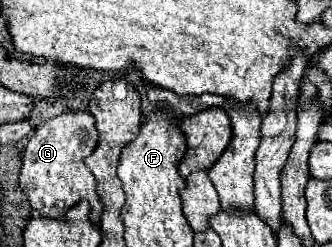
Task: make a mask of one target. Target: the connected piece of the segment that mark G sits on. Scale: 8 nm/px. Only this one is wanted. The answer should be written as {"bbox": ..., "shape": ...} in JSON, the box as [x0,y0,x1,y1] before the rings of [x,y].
{"bbox":[19,112,101,224],"shape":[[[69,112],[57,118],[51,118],[43,126],[39,126],[29,138],[23,152],[23,166],[19,172],[21,190],[27,194],[31,208],[41,216],[63,218],[63,214],[77,202],[87,200],[91,204],[91,222],[99,224],[101,216],[101,200],[97,196],[97,180],[87,170],[83,160],[97,148],[99,132],[95,128],[95,120],[89,112]]]}

